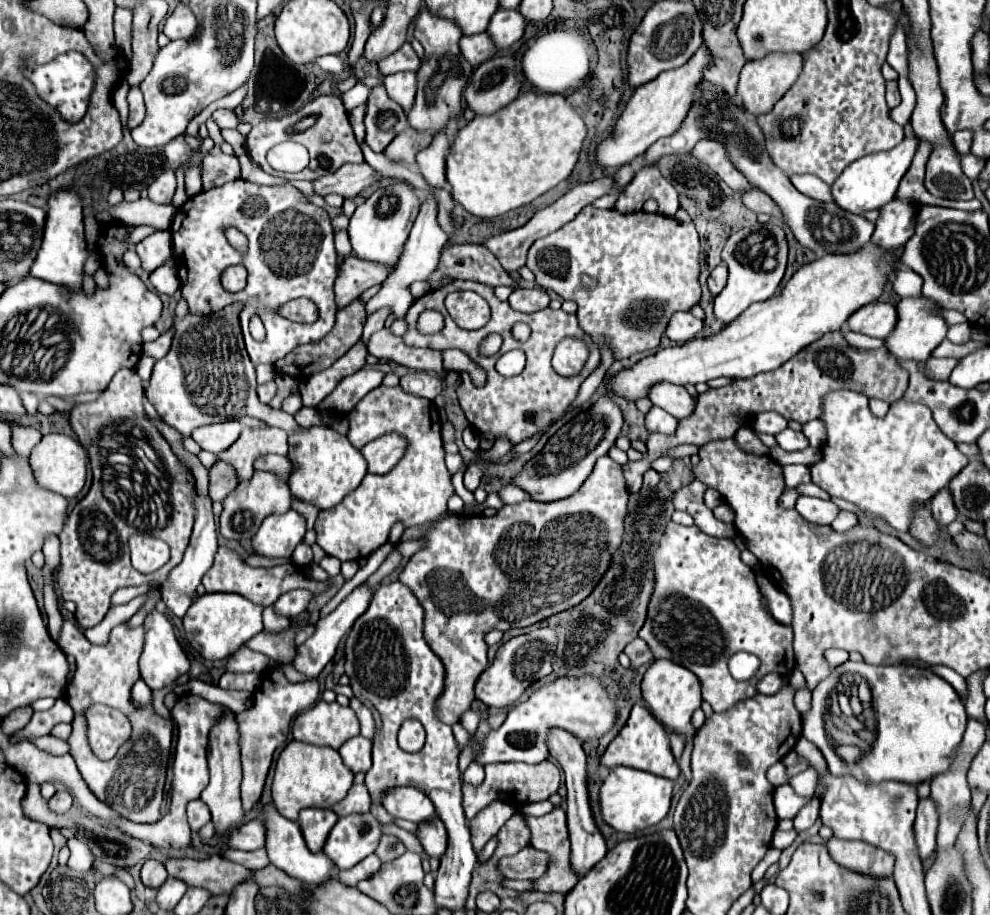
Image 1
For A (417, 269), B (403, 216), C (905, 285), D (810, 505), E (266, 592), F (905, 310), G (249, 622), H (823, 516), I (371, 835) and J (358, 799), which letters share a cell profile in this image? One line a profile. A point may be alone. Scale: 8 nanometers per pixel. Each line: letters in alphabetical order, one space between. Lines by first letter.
A
B
C
D H
E
F
G
I
J

